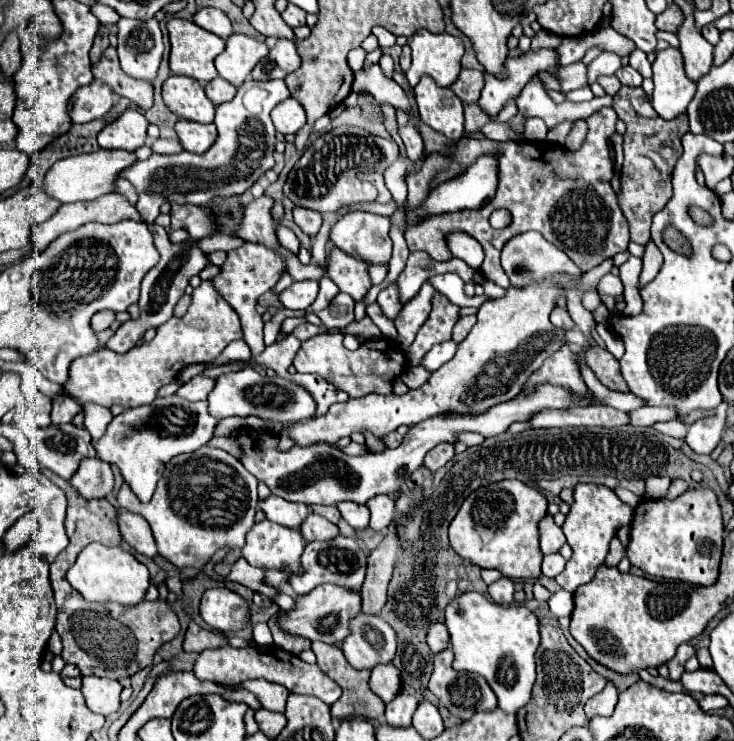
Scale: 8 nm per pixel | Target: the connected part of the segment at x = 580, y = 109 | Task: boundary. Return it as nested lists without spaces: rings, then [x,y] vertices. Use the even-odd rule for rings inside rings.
[[[534,77],[518,95],[516,99],[516,107],[518,113],[508,121],[510,129],[516,133],[524,131],[524,123],[530,117],[540,117],[544,119],[544,123],[548,125],[549,129],[554,129],[558,123],[562,121],[580,121],[580,119],[588,119],[592,113],[596,113],[602,107],[610,107],[612,105],[612,97],[604,95],[604,97],[594,97],[588,103],[554,103],[544,87],[540,85],[538,77]]]

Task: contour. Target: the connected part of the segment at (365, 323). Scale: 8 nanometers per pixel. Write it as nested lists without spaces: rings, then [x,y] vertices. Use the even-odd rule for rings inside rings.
[[[364,317],[362,321],[350,323],[350,325],[344,327],[342,331],[344,331],[344,333],[360,333],[364,339],[380,339],[380,337],[382,337],[380,329],[378,329],[372,321],[368,321],[366,317]]]

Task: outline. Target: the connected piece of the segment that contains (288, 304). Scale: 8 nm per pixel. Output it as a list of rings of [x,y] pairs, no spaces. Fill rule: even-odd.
[[[294,281],[280,293],[280,303],[286,309],[308,309],[318,295],[318,281]]]

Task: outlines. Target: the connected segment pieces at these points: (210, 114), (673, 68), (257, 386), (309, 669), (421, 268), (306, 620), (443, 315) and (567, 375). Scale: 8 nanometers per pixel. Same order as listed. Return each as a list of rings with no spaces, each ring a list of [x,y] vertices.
[[[170,75],[162,85],[162,99],[166,107],[180,119],[196,123],[214,121],[214,105],[206,97],[202,83],[192,77]]]
[[[674,47],[656,53],[652,65],[654,81],[654,99],[652,107],[662,119],[674,119],[686,113],[688,103],[696,93],[696,83],[686,77],[682,53]]]
[[[244,369],[240,373],[228,373],[218,377],[214,391],[208,395],[208,403],[210,403],[210,415],[216,419],[226,419],[232,415],[238,417],[256,415],[272,423],[288,425],[310,419],[316,413],[316,401],[304,387],[300,387],[290,379],[282,379],[278,375],[274,377],[274,381],[264,381],[264,377],[254,369]]]
[[[226,645],[226,647],[218,647],[218,649],[208,649],[208,651],[200,653],[200,657],[194,665],[194,675],[202,681],[214,681],[220,685],[238,685],[248,679],[266,679],[266,681],[284,685],[290,693],[300,693],[300,695],[304,693],[304,695],[318,697],[326,705],[332,705],[342,695],[340,685],[336,681],[332,681],[328,675],[324,675],[318,665],[308,665],[300,657],[280,649],[276,645],[270,645],[270,647],[252,645],[252,647],[244,647],[244,649],[234,649],[234,647]]]
[[[424,251],[410,253],[408,263],[396,281],[400,303],[408,303],[420,291],[422,283],[428,281],[428,277],[436,275],[436,273],[452,271],[452,273],[458,273],[466,283],[470,283],[472,281],[472,269],[470,271],[458,271],[458,269],[460,269],[458,259],[452,259],[448,263],[438,263],[438,261],[430,259],[430,255],[424,255]]]
[[[320,585],[308,595],[296,597],[296,605],[290,611],[284,611],[284,615],[278,617],[278,627],[296,637],[304,637],[310,641],[324,641],[324,643],[336,643],[342,641],[344,635],[348,635],[348,619],[356,615],[362,607],[360,591],[340,587],[340,585]]]
[[[437,292],[432,300],[432,310],[428,321],[420,327],[414,343],[404,353],[410,365],[422,365],[422,357],[432,345],[444,343],[452,337],[452,327],[458,321],[460,307],[452,304],[445,295]]]
[[[564,345],[560,351],[556,351],[554,355],[550,355],[544,365],[532,375],[532,379],[528,379],[524,391],[528,391],[528,387],[532,387],[532,383],[556,383],[560,387],[572,387],[574,391],[584,391],[586,383],[576,367],[574,361],[574,353],[570,351],[568,345]]]

